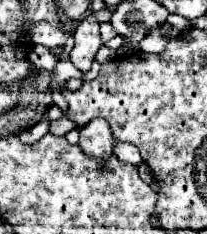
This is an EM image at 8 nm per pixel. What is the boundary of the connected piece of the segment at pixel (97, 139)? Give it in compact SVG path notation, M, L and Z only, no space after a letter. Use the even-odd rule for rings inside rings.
M94 119L90 121L90 125L80 129L80 149L88 155L98 159L98 165L104 165L112 155L114 155L114 137L112 137L112 129L106 121L102 119Z

